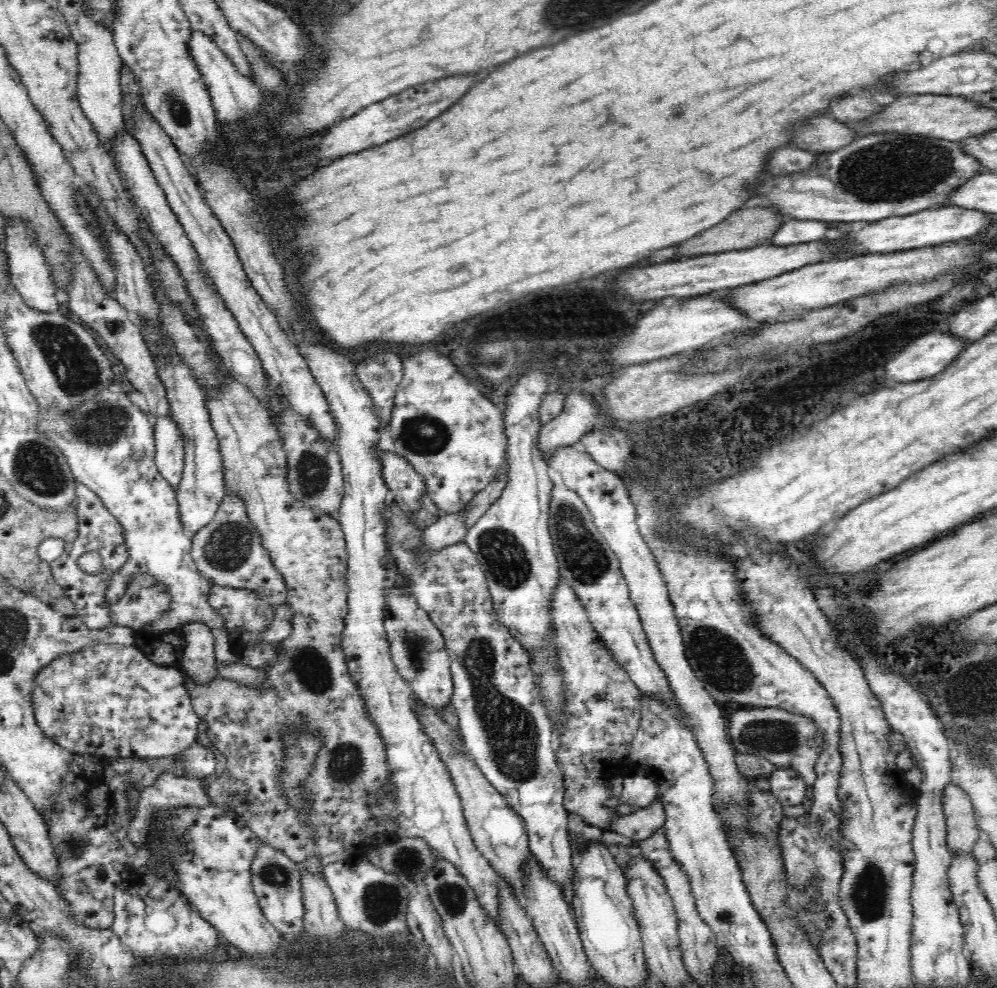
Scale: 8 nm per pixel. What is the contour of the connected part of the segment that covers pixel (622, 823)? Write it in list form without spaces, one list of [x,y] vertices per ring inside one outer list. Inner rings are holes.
[[[658,793],[648,806],[639,808],[627,816],[616,816],[607,830],[639,841],[652,836],[653,832],[660,830],[664,824],[666,824],[666,815],[661,793]]]

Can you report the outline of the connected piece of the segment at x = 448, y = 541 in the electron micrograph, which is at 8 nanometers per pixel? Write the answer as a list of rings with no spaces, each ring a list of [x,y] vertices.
[[[460,510],[456,514],[446,514],[423,530],[421,542],[425,550],[440,552],[442,548],[458,544],[466,536],[468,526],[464,524],[465,512]]]

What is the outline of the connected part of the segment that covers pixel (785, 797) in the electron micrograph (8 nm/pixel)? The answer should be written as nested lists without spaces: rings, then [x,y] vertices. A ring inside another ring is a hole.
[[[778,769],[772,772],[768,775],[768,784],[768,791],[778,799],[784,810],[804,802],[807,784],[796,769]]]

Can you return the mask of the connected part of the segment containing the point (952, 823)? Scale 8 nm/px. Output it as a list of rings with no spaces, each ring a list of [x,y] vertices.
[[[950,782],[943,792],[943,806],[951,854],[968,854],[980,834],[970,797]]]

